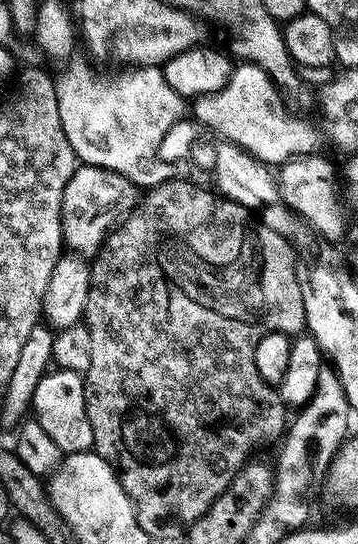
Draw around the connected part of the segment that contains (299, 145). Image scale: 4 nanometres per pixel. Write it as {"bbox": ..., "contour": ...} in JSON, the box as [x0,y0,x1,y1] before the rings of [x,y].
{"bbox":[191,62,317,166],"contour":[[[241,62],[234,67],[227,86],[196,97],[191,112],[220,139],[237,144],[268,166],[280,166],[295,156],[308,156],[317,144],[317,128],[303,117],[285,112],[286,97],[257,64]]]}

